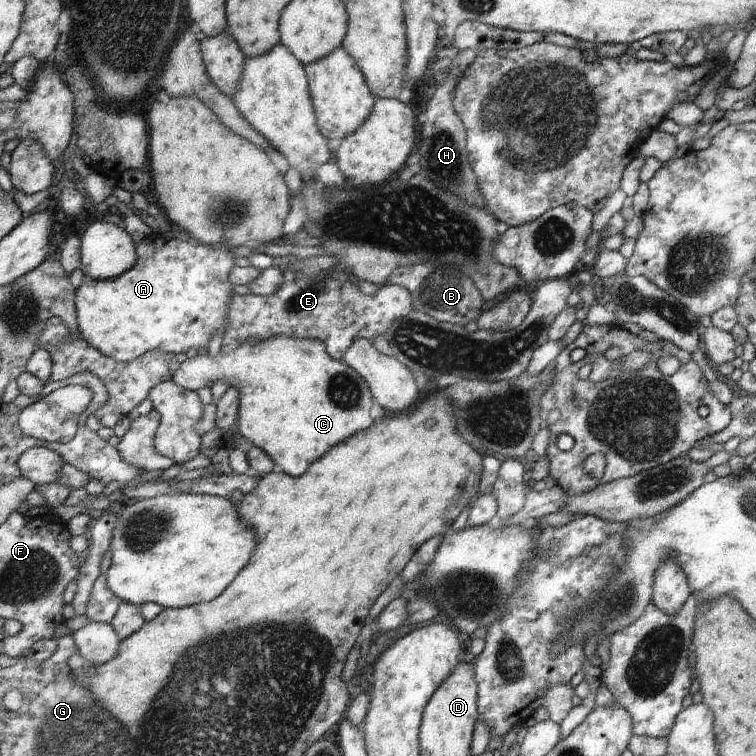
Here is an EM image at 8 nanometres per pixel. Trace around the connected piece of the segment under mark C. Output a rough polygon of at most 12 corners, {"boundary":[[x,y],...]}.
{"boundary":[[246,340],[173,377],[240,390],[240,430],[300,478],[377,423],[324,340]]}

